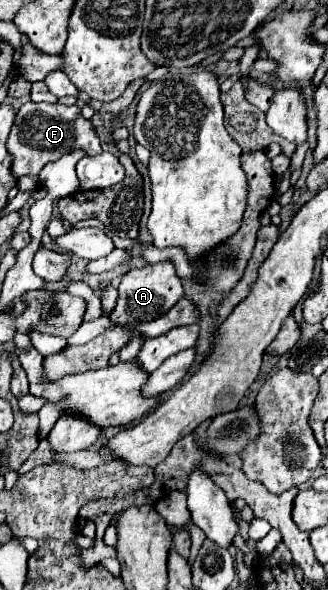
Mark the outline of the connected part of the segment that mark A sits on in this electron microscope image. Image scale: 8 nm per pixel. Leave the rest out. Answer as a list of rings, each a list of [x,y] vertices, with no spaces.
[[[162,261],[162,263],[148,263],[142,269],[130,269],[120,285],[118,285],[118,305],[114,309],[114,313],[110,315],[110,319],[116,325],[132,325],[132,323],[144,323],[144,321],[152,321],[158,319],[160,315],[164,315],[164,311],[168,311],[170,307],[174,307],[180,299],[184,297],[184,287],[180,277],[176,275],[174,263],[170,261]]]

